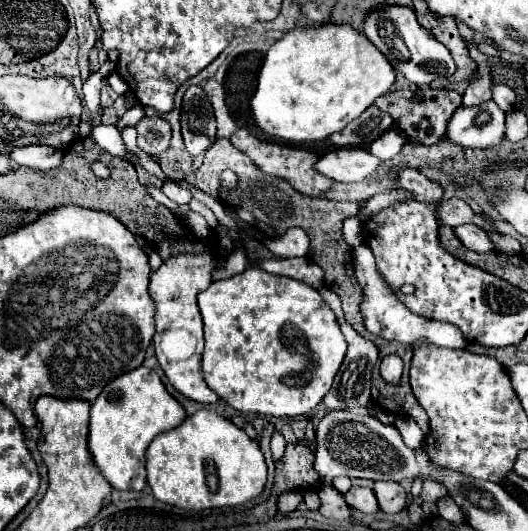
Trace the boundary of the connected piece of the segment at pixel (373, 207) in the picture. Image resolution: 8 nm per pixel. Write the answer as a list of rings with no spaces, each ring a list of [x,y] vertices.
[[[393,190],[393,192],[385,192],[385,194],[377,194],[373,198],[367,200],[367,208],[363,212],[359,212],[359,220],[367,220],[371,214],[377,214],[379,210],[395,204],[395,202],[401,202],[401,200],[407,200],[407,192],[401,192],[401,190]]]

